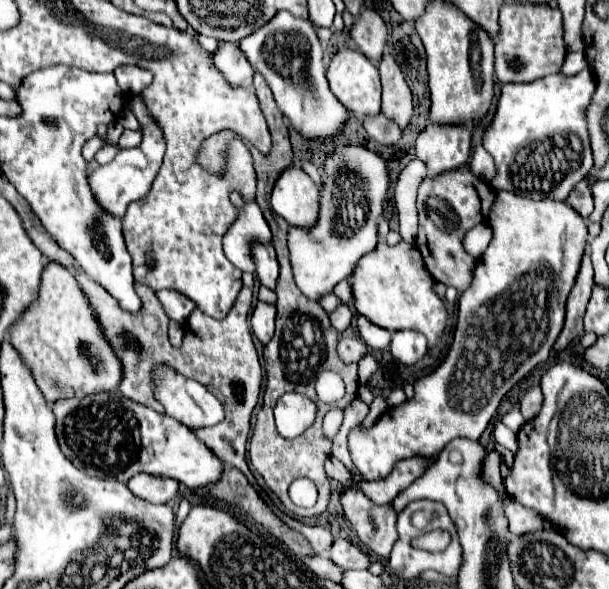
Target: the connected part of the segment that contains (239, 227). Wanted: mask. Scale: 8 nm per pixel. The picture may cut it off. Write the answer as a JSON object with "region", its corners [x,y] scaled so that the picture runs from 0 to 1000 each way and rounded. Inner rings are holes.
{"region":[[[378,329],[378,340],[388,353],[397,353],[391,374],[378,384],[378,394],[368,401],[368,431],[371,438],[394,455],[397,462],[417,462],[420,448],[414,441],[414,414],[440,414],[447,407],[443,387],[424,353],[424,346],[404,346],[394,333]]]}

